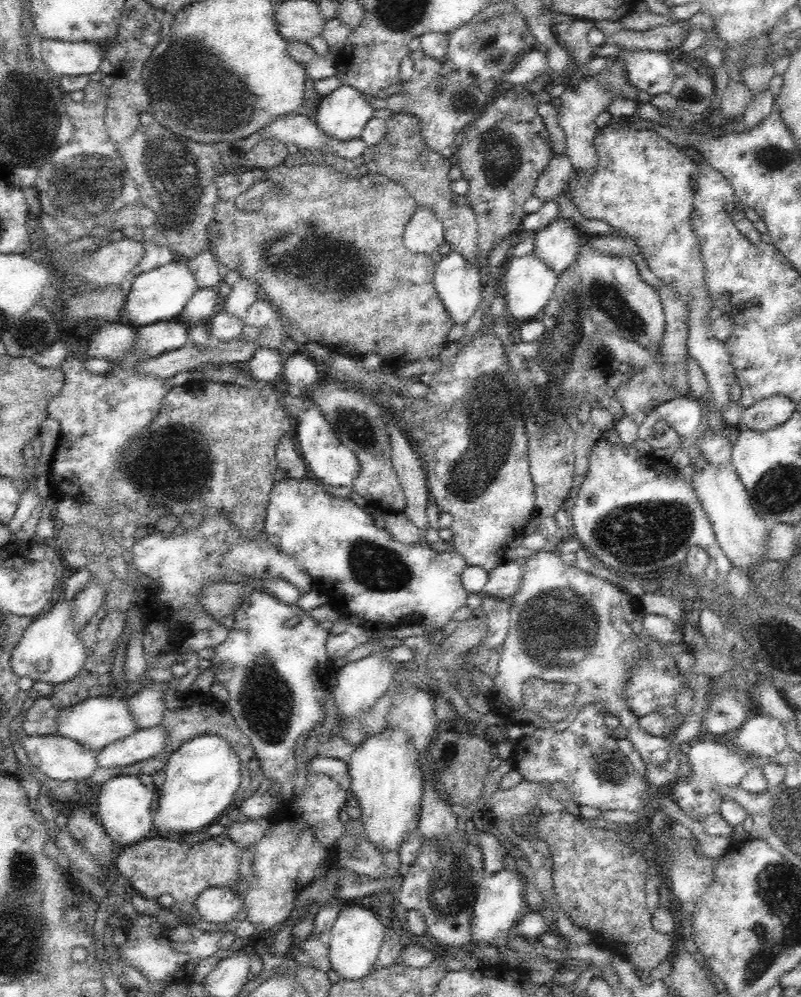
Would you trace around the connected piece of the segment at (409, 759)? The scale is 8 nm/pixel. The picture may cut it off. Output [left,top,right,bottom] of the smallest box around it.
[347,727,424,854]

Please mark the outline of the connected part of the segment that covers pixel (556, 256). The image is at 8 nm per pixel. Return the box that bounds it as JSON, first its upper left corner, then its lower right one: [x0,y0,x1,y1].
[534,218,581,275]

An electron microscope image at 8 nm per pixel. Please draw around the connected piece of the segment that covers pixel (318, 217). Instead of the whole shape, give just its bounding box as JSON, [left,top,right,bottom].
[209,163,455,369]

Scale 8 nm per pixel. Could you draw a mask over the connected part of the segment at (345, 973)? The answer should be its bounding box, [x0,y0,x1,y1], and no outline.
[326,903,387,980]

